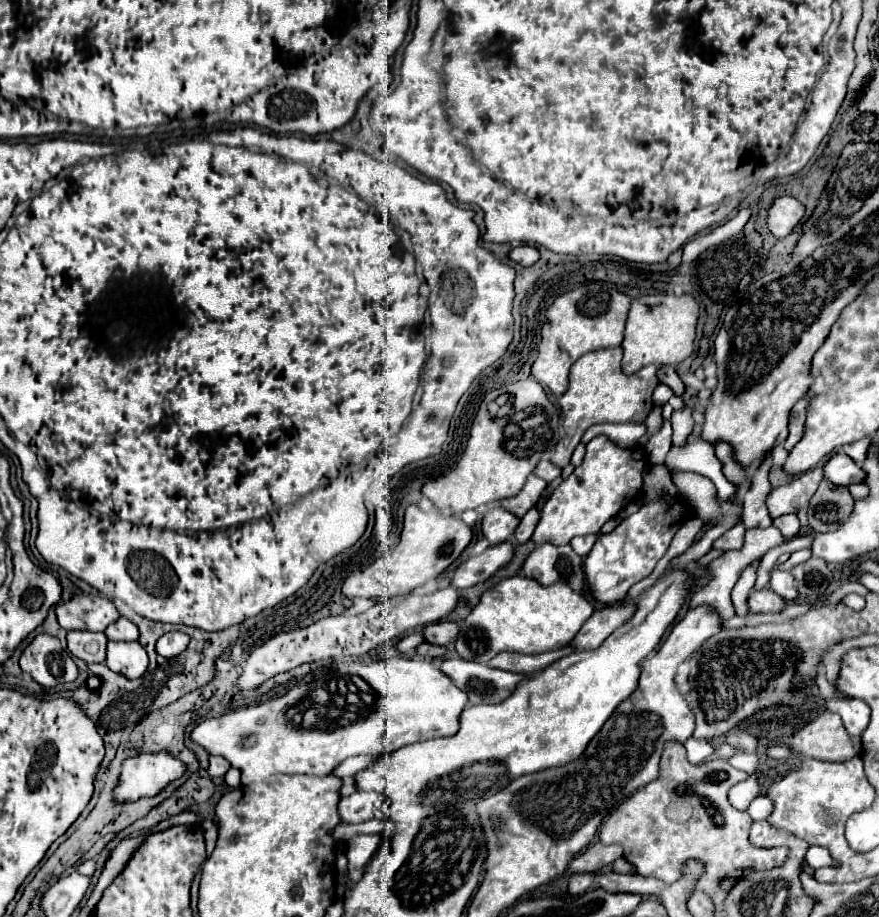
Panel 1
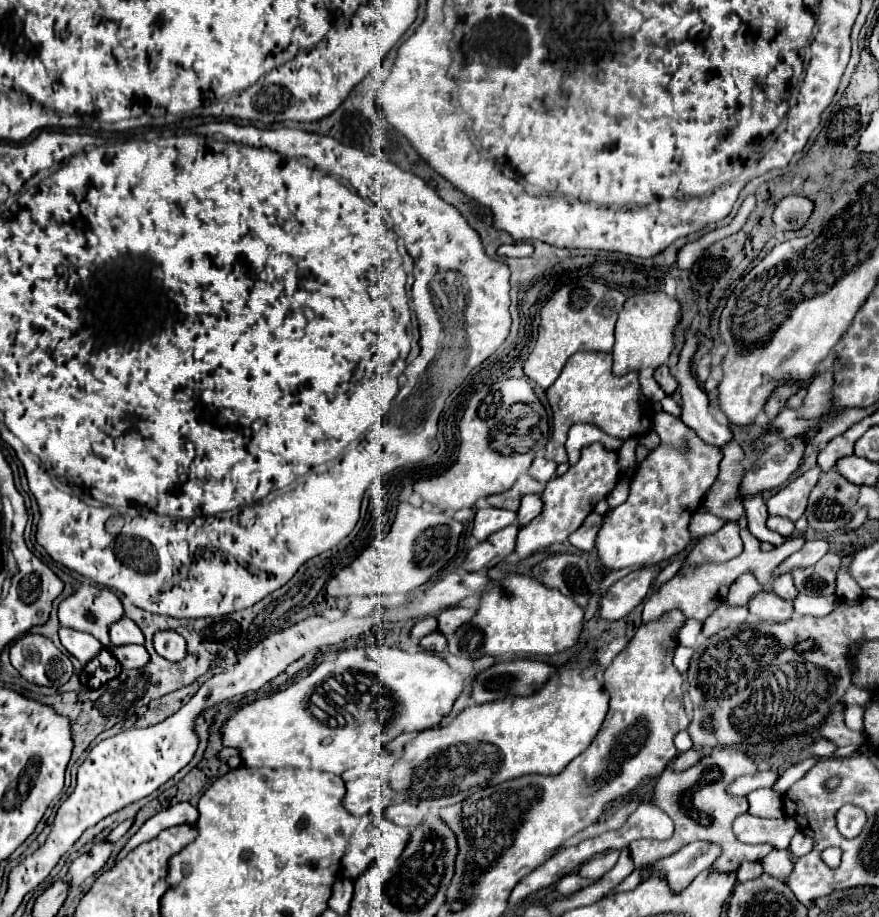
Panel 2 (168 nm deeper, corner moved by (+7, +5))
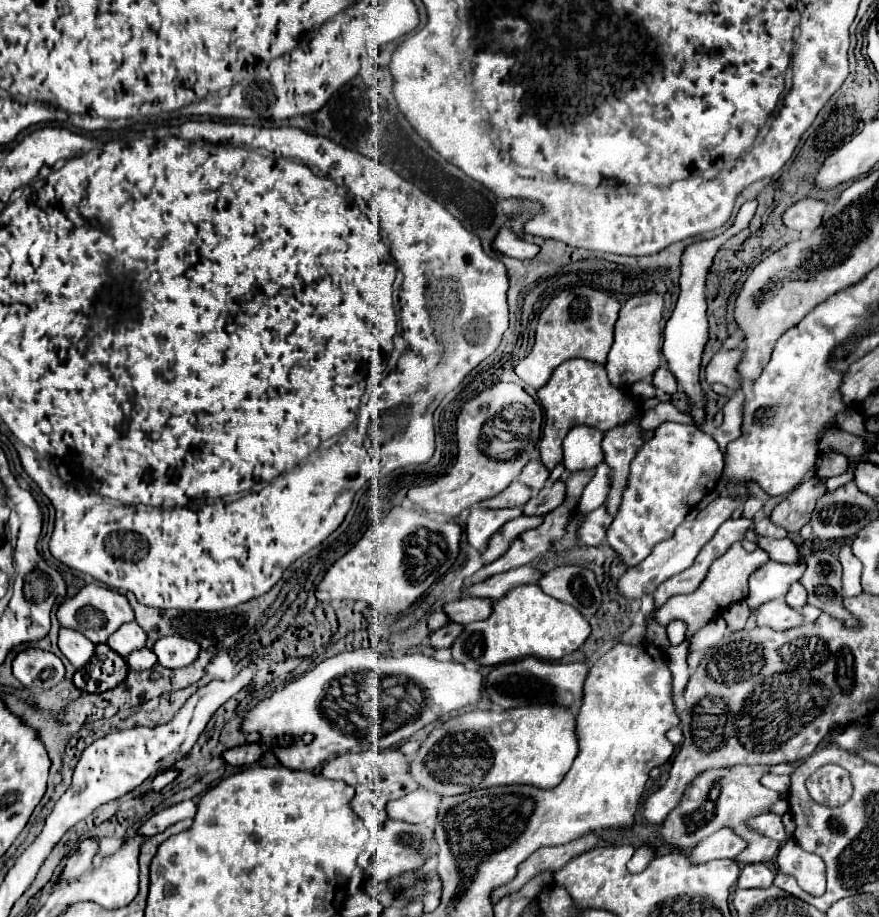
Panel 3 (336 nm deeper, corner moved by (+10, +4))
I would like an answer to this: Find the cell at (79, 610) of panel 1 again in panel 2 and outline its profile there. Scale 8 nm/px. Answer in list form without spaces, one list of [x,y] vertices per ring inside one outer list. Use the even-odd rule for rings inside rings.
[[[84,584],[76,594],[68,596],[58,606],[60,626],[76,628],[98,638],[104,646],[110,644],[110,626],[124,616],[122,602],[106,588]]]

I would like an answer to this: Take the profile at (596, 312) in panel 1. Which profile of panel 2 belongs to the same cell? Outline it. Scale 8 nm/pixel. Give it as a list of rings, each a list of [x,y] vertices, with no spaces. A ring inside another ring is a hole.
[[[594,280],[578,282],[562,286],[542,308],[540,312],[540,328],[538,340],[524,362],[524,374],[536,382],[540,388],[548,388],[558,378],[566,360],[580,350],[596,350],[596,352],[612,352],[614,346],[614,324],[618,320],[618,312],[624,306],[626,296],[618,290],[612,290],[604,284],[596,284]]]

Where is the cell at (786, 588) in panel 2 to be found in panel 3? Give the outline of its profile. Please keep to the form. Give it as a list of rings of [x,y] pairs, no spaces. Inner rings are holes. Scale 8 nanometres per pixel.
[[[793,583],[785,595],[785,603],[793,609],[801,609],[807,603],[807,591],[801,583]]]

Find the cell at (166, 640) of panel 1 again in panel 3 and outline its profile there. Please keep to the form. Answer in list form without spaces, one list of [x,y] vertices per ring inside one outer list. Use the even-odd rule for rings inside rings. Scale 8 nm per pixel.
[[[161,637],[155,645],[153,645],[153,653],[157,655],[157,661],[167,667],[167,669],[179,669],[185,667],[189,663],[193,663],[193,659],[197,659],[199,647],[197,643],[183,639],[183,637]]]

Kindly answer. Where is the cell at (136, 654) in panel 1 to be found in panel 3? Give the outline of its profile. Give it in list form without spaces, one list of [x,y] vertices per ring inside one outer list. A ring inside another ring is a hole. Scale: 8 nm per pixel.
[[[139,649],[139,651],[133,651],[125,661],[127,661],[129,669],[145,671],[145,669],[149,669],[149,667],[153,667],[157,663],[157,657],[153,655],[151,649]]]

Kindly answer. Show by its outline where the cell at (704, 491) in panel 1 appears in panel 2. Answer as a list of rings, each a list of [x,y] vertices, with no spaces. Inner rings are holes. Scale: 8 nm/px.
[[[733,439],[727,443],[723,451],[723,459],[720,462],[720,474],[714,486],[706,492],[704,506],[724,518],[738,522],[744,516],[744,506],[740,506],[740,500],[736,500],[738,484],[740,484],[746,471],[752,468],[754,461],[748,458],[739,444]]]

